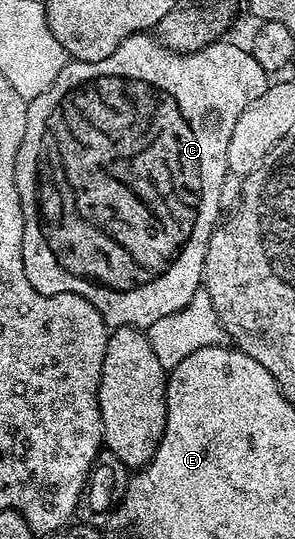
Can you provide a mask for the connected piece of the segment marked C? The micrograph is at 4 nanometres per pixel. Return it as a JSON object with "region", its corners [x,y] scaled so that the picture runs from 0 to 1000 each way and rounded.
{"region":[[[505,59],[454,61],[434,72],[420,72],[420,80],[407,80],[407,87],[393,87],[393,95],[380,95],[380,102],[366,102],[366,109],[339,109],[325,117],[227,111],[224,121],[203,132],[203,139],[190,139],[176,161],[163,161],[163,169],[149,169],[132,180],[112,182],[92,193],[88,241],[81,243],[81,258],[68,265],[68,280],[54,288],[54,347],[81,391],[81,451],[75,453],[81,510],[95,510],[95,525],[108,525],[108,532],[122,532],[122,540],[136,540],[149,547],[203,547],[207,544],[271,547],[285,555],[298,555],[298,562],[312,562],[312,570],[325,570],[325,577],[339,577],[339,584],[359,594],[363,605],[441,603],[451,610],[485,614],[505,612],[508,603],[529,599],[529,592],[556,592],[556,584],[583,584],[597,577],[610,577],[668,547],[692,521],[698,468],[712,456],[712,438],[722,436],[732,419],[742,416],[746,401],[739,403],[739,395],[756,393],[753,349],[773,327],[766,310],[773,258],[786,258],[786,243],[800,237],[800,221],[814,221],[814,213],[827,213],[834,200],[854,191],[868,191],[868,184],[881,184],[881,176],[895,176],[908,156],[908,139],[895,132],[895,124],[881,124],[881,117],[868,117],[868,109],[847,100],[844,89],[820,85],[817,91],[814,85],[790,83],[786,78],[766,74],[732,74],[658,98],[586,98],[566,83],[553,83],[536,74],[532,67],[512,65]]]}

